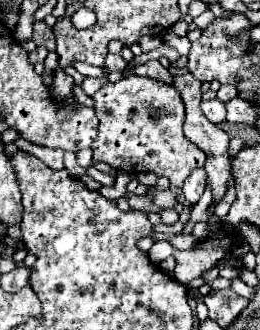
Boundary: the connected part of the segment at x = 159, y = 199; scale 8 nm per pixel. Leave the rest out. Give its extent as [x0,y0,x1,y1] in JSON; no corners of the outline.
[148,188,176,210]

